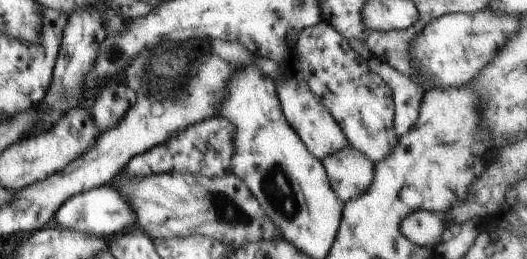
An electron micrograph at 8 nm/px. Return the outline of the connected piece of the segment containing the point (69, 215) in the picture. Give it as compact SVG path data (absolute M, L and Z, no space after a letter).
M108 183L69 197L59 205L53 219L60 228L103 238L104 235L114 235L130 229L135 223L135 213L128 205L127 199Z

